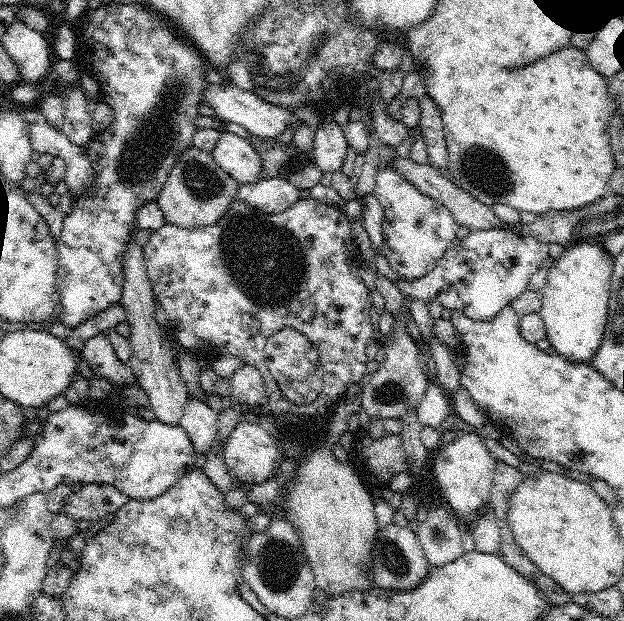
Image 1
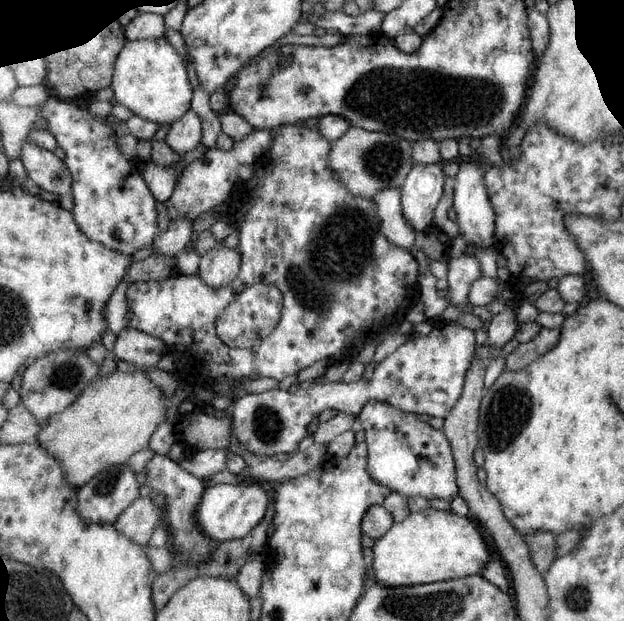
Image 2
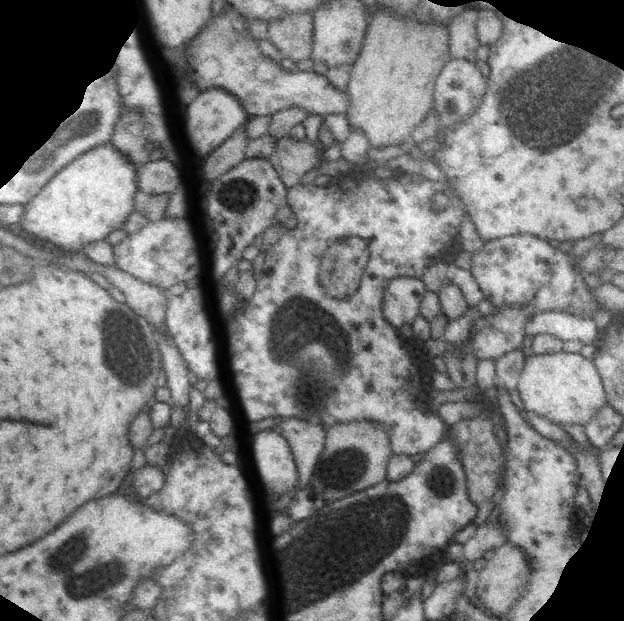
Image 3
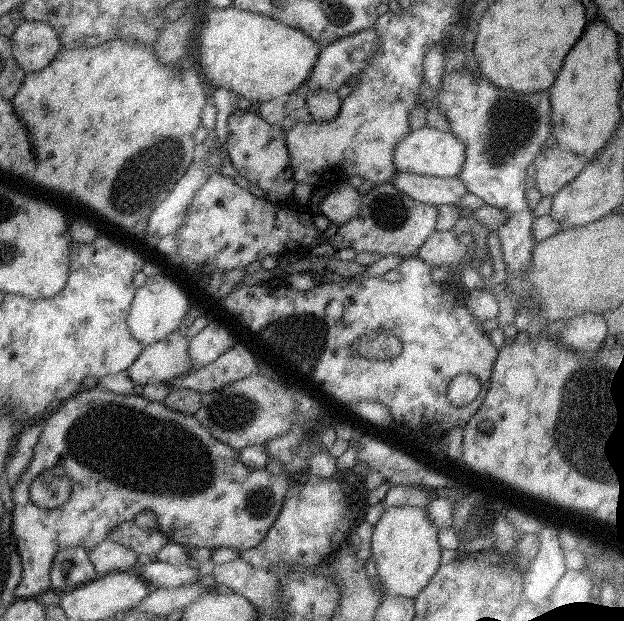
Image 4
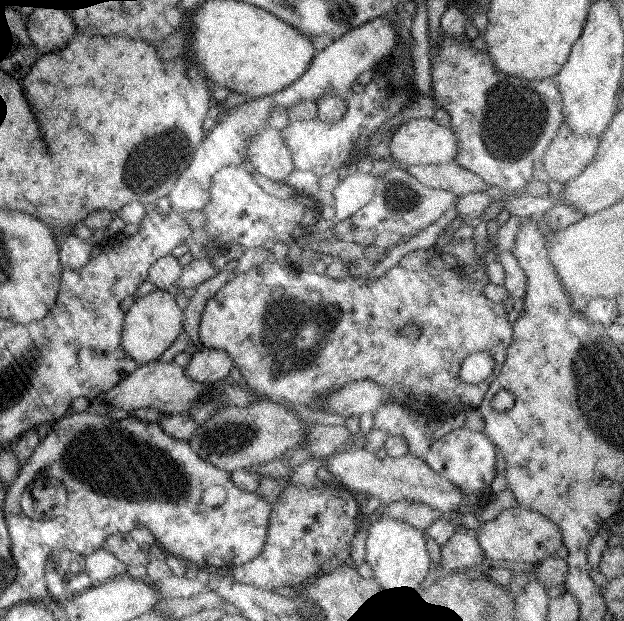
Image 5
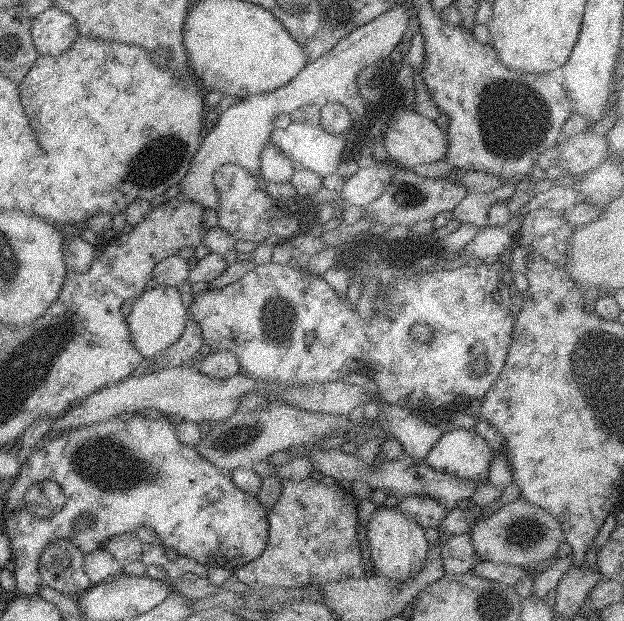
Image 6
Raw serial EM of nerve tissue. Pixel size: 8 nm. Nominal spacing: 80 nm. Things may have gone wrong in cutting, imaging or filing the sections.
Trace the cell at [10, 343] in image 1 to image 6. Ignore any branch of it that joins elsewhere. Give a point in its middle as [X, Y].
[398, 546]

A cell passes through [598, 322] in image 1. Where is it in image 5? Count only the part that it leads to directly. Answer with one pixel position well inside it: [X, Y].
[237, 46]

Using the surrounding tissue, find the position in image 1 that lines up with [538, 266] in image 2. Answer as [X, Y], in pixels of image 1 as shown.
[356, 84]

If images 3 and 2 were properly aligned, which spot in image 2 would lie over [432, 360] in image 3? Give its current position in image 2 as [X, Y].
[234, 191]

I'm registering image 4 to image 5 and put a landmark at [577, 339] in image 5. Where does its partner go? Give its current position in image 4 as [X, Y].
[565, 359]

